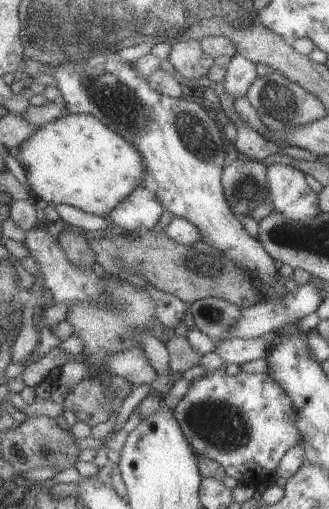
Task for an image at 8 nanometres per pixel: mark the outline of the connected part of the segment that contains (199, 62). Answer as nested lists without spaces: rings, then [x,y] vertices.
[[[198,39],[184,40],[170,44],[166,60],[173,70],[187,80],[195,80],[208,74],[212,58],[202,51]]]

